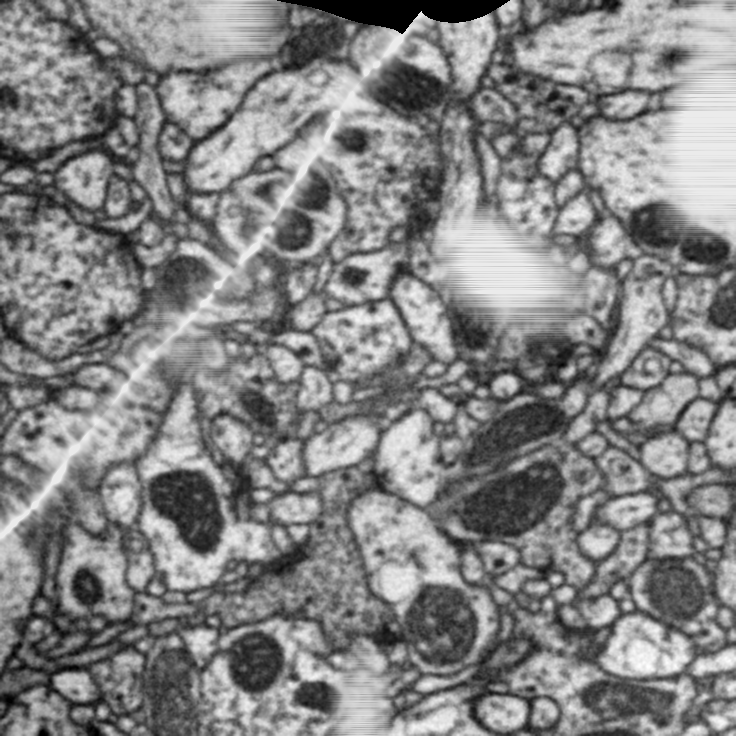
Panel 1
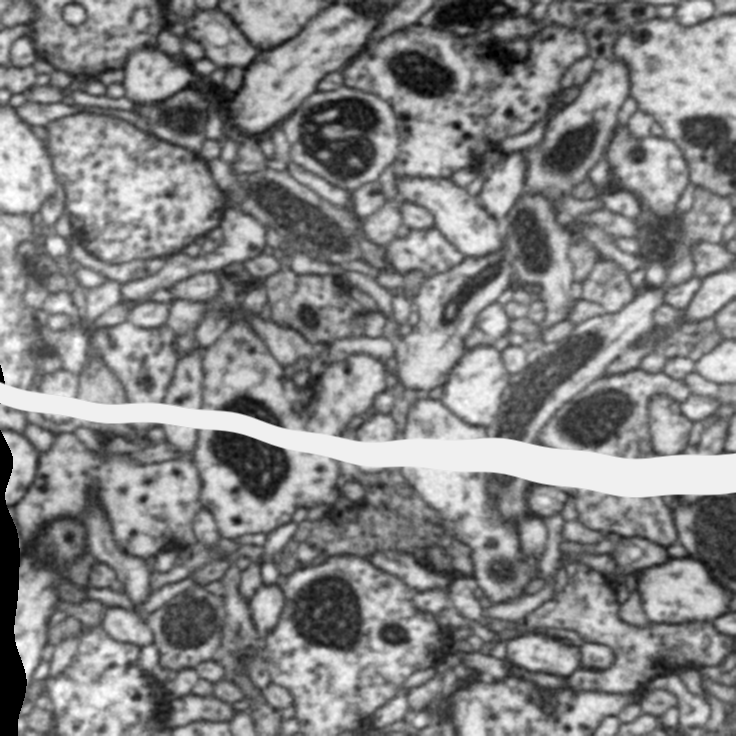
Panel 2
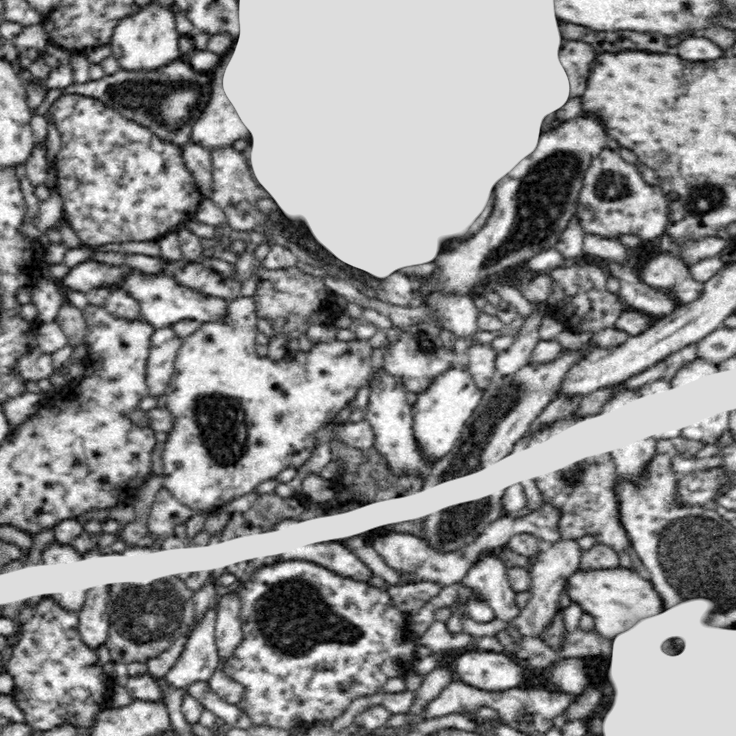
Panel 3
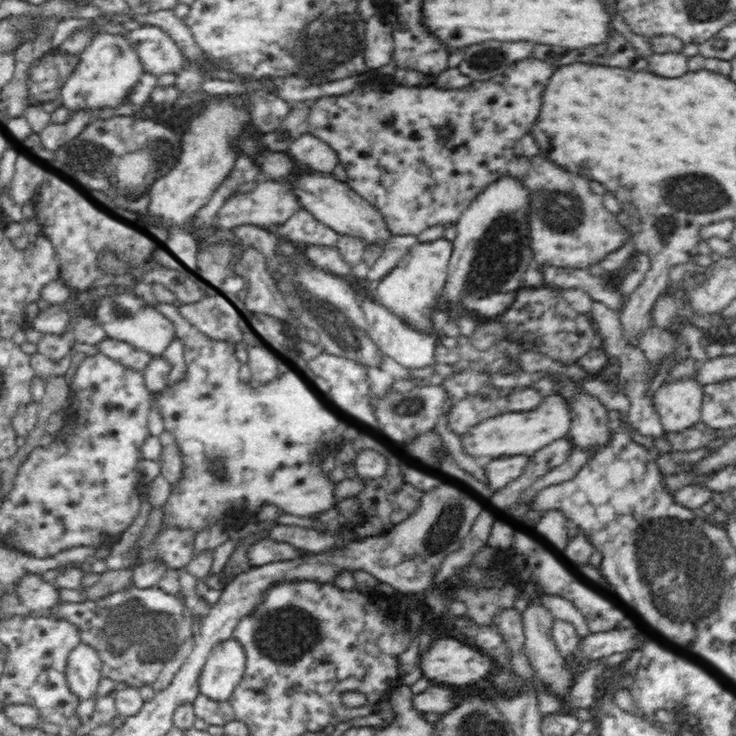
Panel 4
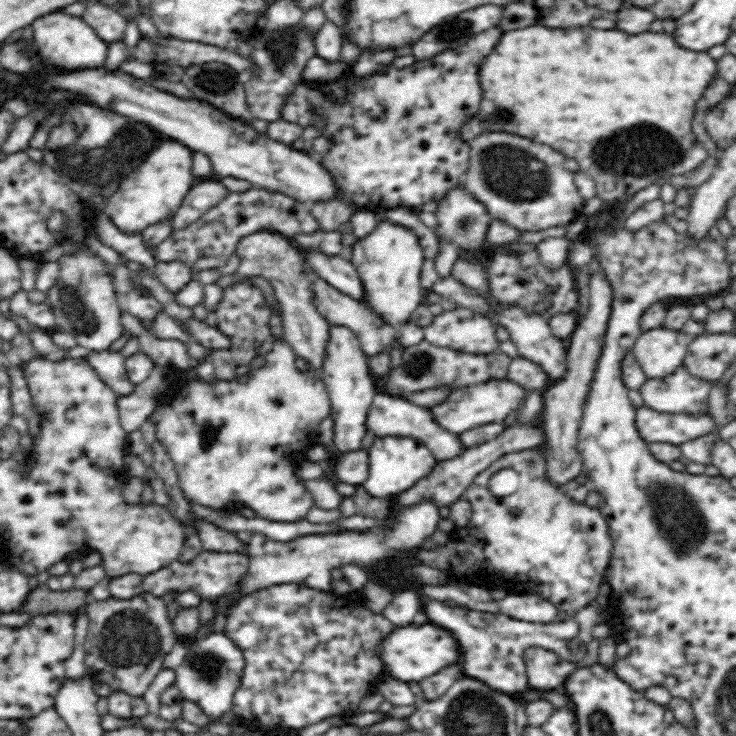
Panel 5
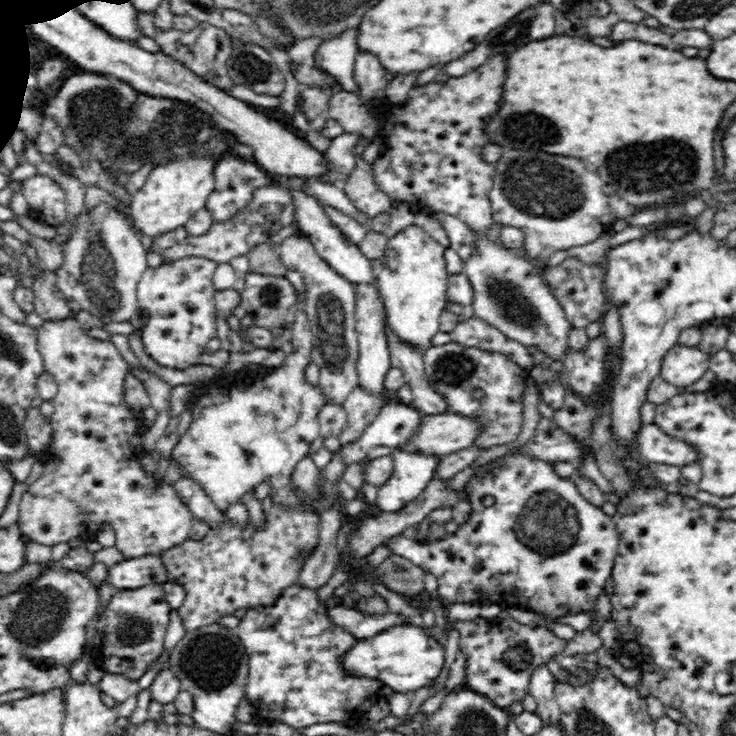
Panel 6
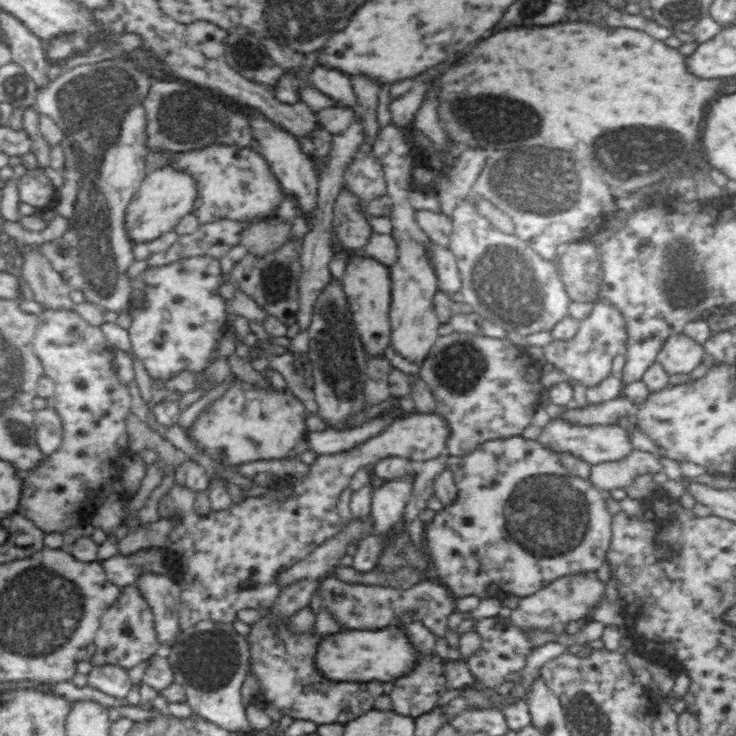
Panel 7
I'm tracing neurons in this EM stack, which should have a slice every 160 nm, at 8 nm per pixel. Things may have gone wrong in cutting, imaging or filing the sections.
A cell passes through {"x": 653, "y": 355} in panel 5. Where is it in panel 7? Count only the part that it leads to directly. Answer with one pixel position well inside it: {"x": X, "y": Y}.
{"x": 681, "y": 355}

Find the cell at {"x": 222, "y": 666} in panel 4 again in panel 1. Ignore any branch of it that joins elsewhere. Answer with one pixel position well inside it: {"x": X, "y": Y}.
{"x": 201, "y": 642}

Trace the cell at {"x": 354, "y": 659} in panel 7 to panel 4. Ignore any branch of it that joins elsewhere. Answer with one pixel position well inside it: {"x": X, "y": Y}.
{"x": 450, "y": 661}

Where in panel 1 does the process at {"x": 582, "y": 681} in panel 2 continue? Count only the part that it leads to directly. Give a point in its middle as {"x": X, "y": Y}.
{"x": 592, "y": 703}

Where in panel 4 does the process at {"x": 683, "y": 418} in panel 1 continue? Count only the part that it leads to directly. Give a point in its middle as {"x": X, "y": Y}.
{"x": 727, "y": 404}

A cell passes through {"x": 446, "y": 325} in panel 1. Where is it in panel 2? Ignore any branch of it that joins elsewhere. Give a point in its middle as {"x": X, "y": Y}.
{"x": 459, "y": 216}

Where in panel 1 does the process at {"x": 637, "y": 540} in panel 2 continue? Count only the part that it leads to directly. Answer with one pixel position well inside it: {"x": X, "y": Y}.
{"x": 598, "y": 613}

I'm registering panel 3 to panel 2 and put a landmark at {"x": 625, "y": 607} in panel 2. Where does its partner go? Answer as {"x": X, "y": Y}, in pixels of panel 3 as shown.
{"x": 586, "y": 630}

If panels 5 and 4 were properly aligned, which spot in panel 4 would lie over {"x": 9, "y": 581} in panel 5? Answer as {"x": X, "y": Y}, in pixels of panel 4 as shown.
{"x": 22, "y": 563}

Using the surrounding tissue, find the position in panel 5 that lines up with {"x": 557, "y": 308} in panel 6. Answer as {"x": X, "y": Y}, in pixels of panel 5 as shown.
{"x": 529, "y": 287}

